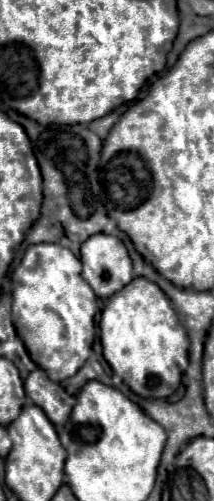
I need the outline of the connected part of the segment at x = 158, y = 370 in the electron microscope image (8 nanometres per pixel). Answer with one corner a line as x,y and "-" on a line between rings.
133,278
129,286
113,294
101,312
99,330
105,360
135,394
143,398
167,398
177,390
181,374
189,364
189,338
169,298
155,282

